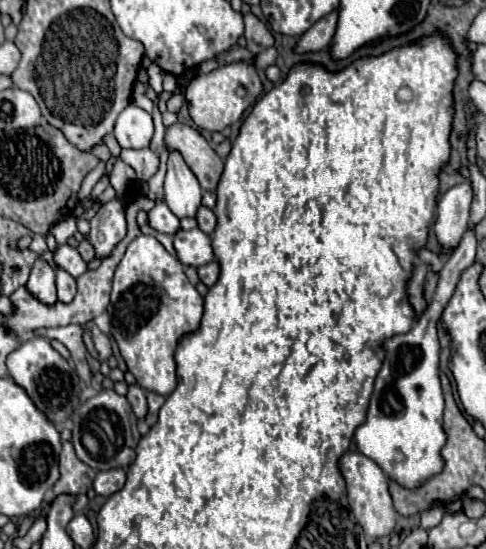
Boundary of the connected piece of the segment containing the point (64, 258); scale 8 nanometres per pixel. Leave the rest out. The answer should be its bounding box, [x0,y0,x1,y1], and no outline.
[54,244,88,278]

